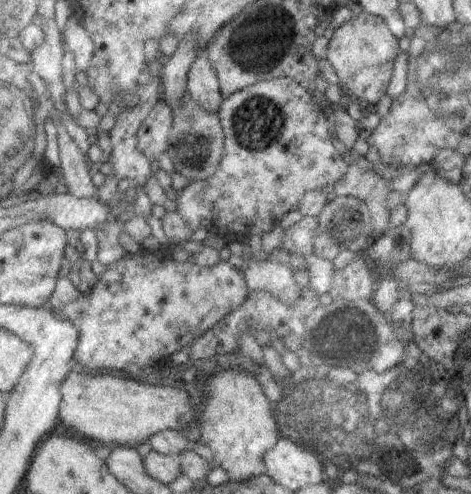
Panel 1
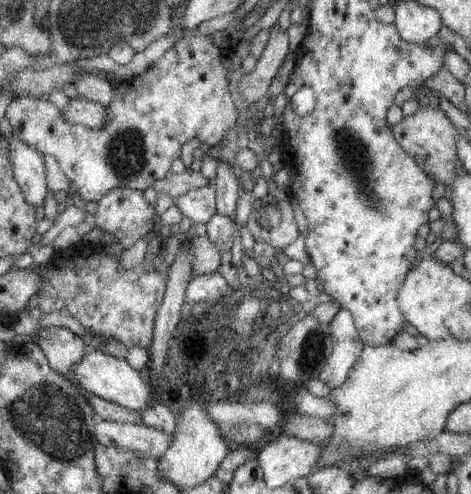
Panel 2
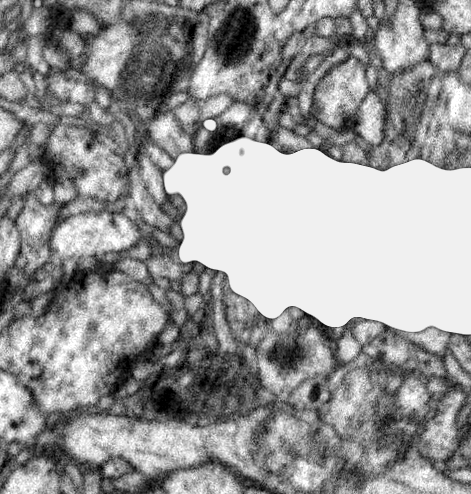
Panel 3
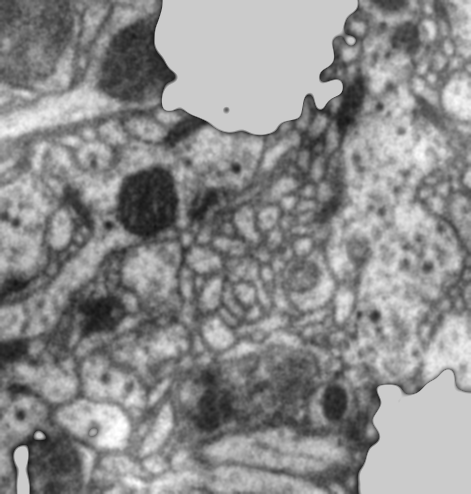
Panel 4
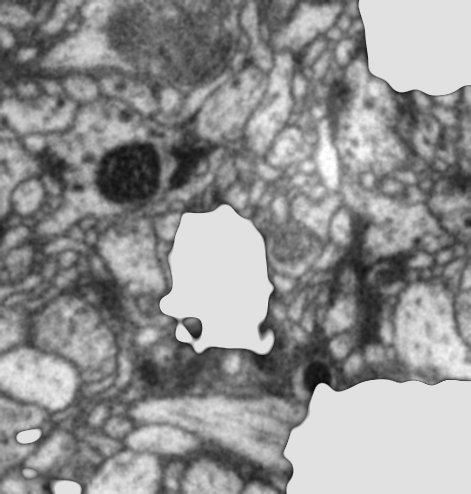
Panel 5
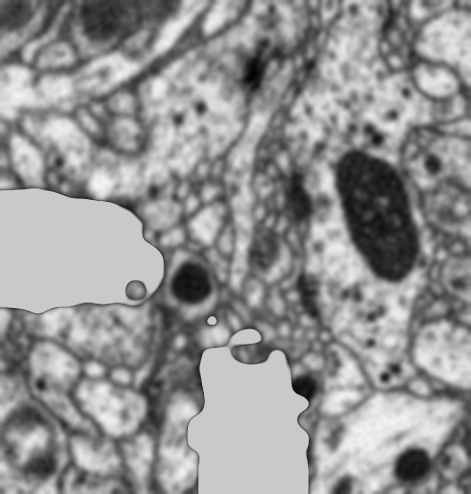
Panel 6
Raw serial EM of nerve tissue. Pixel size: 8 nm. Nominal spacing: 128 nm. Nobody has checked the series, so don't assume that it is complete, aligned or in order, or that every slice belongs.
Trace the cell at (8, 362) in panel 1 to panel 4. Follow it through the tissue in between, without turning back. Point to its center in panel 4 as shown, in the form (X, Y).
(104, 425)

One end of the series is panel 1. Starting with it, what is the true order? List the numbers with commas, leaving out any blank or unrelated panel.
1, 3, 5, 4, 2, 6

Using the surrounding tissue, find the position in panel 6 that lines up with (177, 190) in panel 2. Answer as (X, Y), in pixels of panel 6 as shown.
(177, 214)

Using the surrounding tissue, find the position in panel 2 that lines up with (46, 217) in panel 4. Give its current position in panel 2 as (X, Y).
(26, 183)

